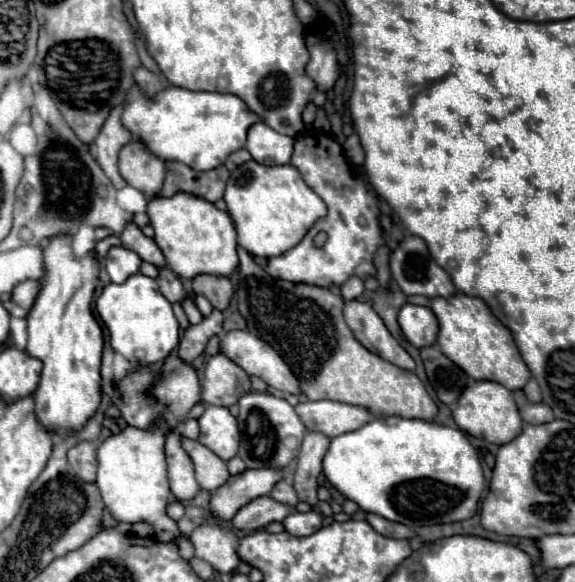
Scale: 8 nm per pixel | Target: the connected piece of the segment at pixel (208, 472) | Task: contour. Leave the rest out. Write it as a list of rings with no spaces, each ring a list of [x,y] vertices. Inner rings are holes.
[[[182,437],[182,447],[188,451],[188,455],[194,463],[194,469],[196,469],[198,485],[204,491],[214,491],[228,481],[230,473],[226,469],[226,461],[222,461],[216,453],[206,449],[200,441]]]

